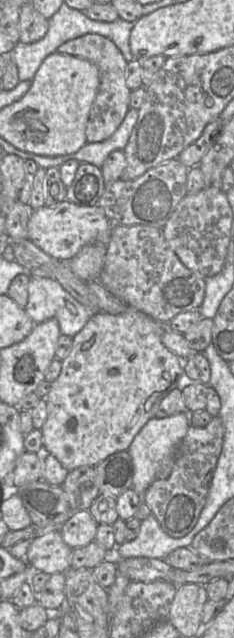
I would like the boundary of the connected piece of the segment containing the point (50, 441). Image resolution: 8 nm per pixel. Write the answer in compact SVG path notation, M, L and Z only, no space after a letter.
M130 306L125 312L117 315L97 311L93 313L82 330L73 337L71 352L62 360L62 369L58 378L52 383L46 398L41 398L46 399L48 411L48 417L41 428L43 452L54 455L62 466L69 471L82 466L96 466L108 456L118 451L127 450L143 426L155 417L162 399L175 388L182 390L184 382L190 382L184 379L184 361L162 343L159 337L159 321Z

